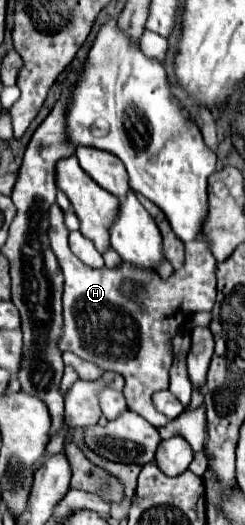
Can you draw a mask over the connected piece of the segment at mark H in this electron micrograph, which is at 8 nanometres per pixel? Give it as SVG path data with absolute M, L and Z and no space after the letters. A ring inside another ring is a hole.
M59 205L51 207L49 241L59 259L65 275L63 289L63 337L61 351L71 351L77 357L101 367L103 371L115 371L123 375L123 395L129 411L147 419L153 427L163 427L169 419L161 415L151 401L155 391L169 387L171 367L171 337L177 329L197 311L211 311L215 303L215 267L207 241L195 239L185 243L185 265L163 281L153 271L141 271L123 263L117 269L91 269L81 263L69 249L69 229L63 221ZM133 279L139 289L133 295L121 293L121 283Z

